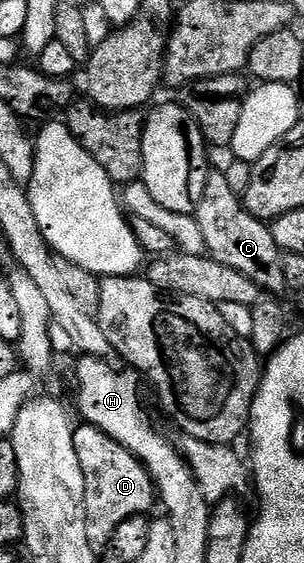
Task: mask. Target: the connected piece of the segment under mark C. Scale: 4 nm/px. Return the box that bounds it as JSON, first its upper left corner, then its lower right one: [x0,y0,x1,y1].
[193,172,288,295]

